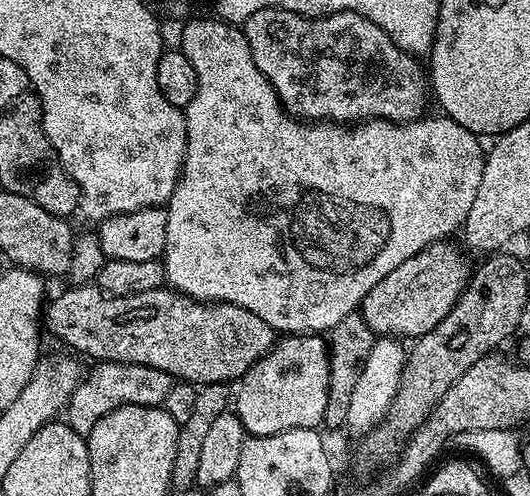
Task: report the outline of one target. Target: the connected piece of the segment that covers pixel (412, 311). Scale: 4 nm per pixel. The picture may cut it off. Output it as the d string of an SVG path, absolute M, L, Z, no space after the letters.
M443 240L428 244L428 248L416 252L416 256L404 260L400 268L392 268L392 272L388 272L388 276L384 276L376 288L368 291L360 313L364 324L372 328L374 335L417 340L432 332L432 328L436 328L436 324L440 324L440 320L452 312L472 273L472 265L465 258L467 255L461 249L458 251L452 243L453 241Z

